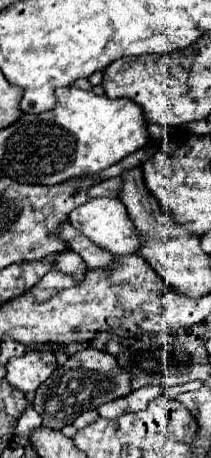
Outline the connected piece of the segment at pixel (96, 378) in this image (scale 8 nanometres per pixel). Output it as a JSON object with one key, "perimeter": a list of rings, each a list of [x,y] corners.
{"perimeter":[[[87,347],[71,355],[63,367],[55,369],[53,375],[39,385],[33,407],[41,415],[43,427],[63,429],[65,425],[73,423],[83,411],[89,411],[103,403],[125,397],[129,391],[131,391],[129,373],[121,371],[109,353]]]}

